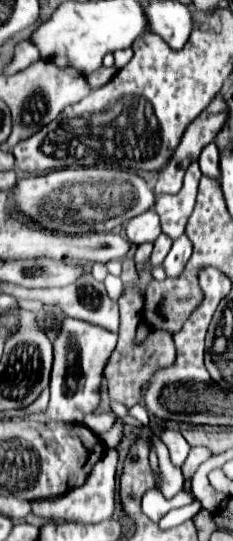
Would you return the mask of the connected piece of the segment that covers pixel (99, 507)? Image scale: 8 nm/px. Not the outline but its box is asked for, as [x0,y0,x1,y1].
[32,448,119,523]

